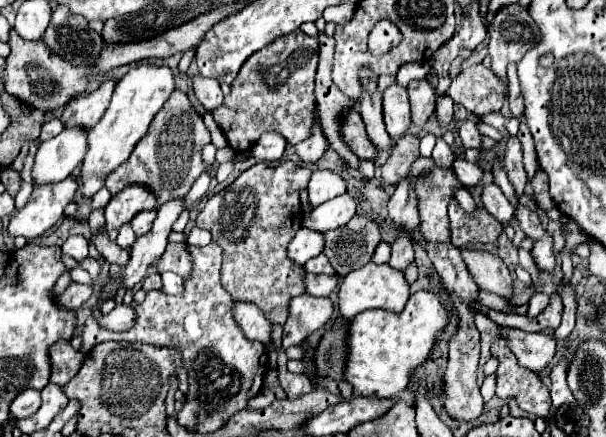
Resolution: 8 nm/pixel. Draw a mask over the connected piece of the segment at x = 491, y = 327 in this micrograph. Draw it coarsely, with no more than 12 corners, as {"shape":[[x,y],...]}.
{"shape":[[476,311],[480,333],[504,337],[522,367],[542,371],[556,351],[544,333],[504,327]]}

